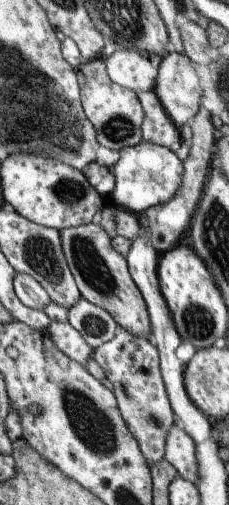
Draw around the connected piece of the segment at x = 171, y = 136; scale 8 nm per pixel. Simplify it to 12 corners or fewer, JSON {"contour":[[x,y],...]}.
{"contour":[[155,91],[137,92],[143,140],[176,148],[179,128]]}

